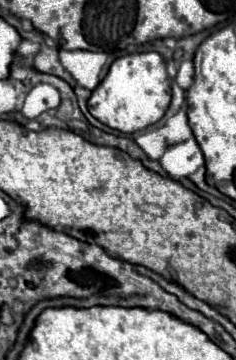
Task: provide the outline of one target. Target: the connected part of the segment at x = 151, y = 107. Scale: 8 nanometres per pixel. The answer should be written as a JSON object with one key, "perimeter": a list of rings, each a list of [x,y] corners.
{"perimeter":[[[133,53],[111,63],[105,79],[95,87],[87,105],[89,113],[103,125],[121,133],[137,133],[157,123],[171,103],[171,81],[165,71],[165,61],[159,53]]]}

